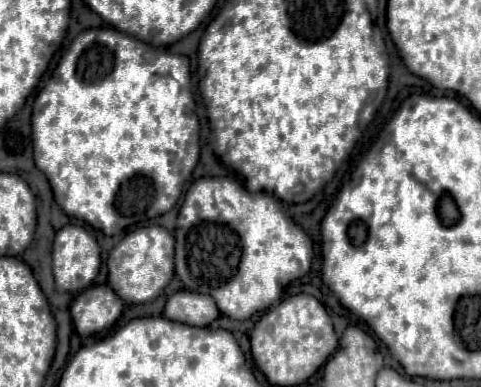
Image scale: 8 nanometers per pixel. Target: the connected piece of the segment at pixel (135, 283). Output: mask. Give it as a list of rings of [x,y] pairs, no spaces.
[[[164,226],[129,231],[108,256],[108,284],[130,304],[152,302],[174,276],[174,236]]]

